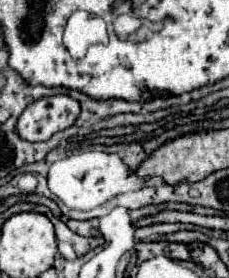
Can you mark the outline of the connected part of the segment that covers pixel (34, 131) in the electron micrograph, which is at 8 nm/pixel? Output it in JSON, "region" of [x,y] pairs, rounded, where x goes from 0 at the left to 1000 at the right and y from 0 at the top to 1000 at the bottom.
{"region":[[[179,353],[127,374],[74,432],[74,482],[118,511],[214,504],[240,475],[301,460],[345,417],[345,367]]]}

